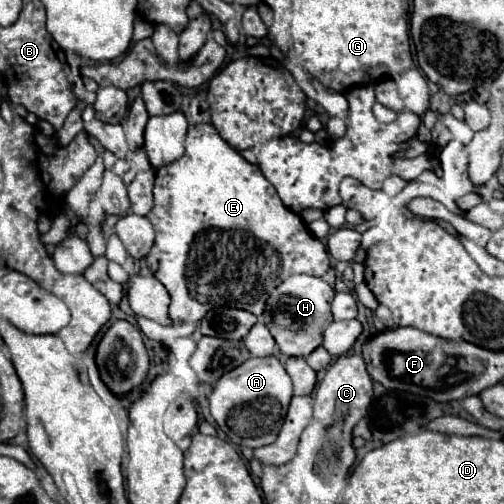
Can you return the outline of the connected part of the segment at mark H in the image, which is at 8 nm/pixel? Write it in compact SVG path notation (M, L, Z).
M291 275L285 279L265 305L265 325L269 327L277 347L285 357L309 355L323 341L323 329L331 323L331 299L335 291L321 277L315 275Z

